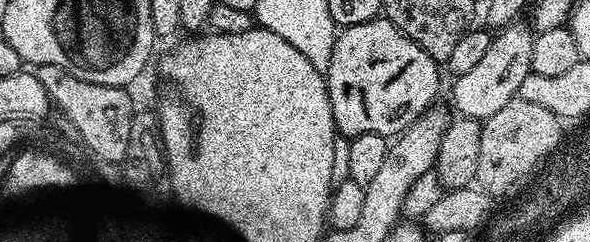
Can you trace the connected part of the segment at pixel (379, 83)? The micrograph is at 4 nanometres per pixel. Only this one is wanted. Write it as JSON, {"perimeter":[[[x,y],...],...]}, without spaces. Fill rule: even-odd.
{"perimeter":[[[384,16],[344,27],[333,45],[327,71],[338,135],[352,140],[367,132],[401,134],[438,101],[441,74],[437,70],[437,61]]]}

